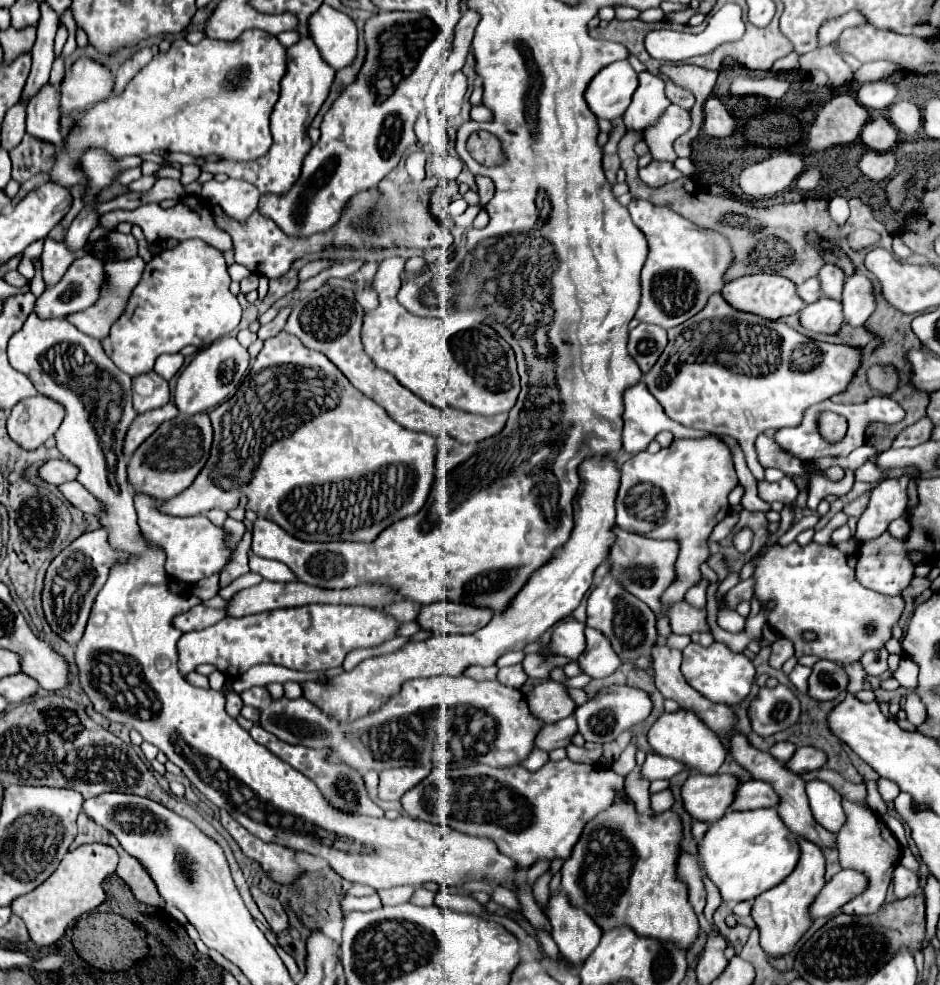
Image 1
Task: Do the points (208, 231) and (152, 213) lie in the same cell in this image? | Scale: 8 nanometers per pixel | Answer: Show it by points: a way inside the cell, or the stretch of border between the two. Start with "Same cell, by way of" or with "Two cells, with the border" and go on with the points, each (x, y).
Same cell, by way of (179, 218)

